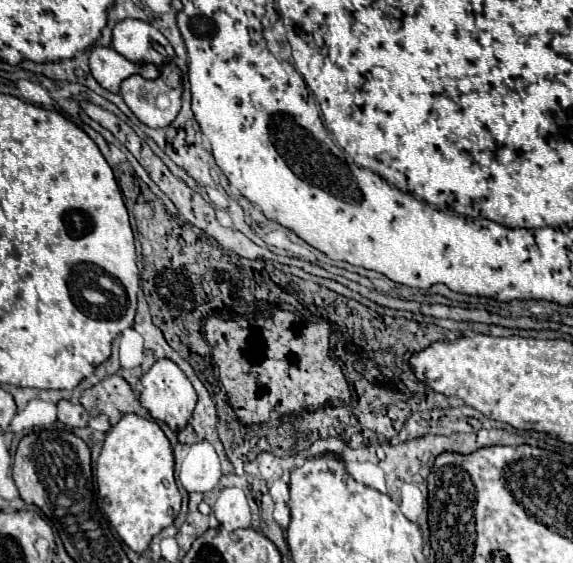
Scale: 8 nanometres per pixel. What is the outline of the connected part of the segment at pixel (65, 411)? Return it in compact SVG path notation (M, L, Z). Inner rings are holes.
M60 400L58 402L58 420L68 428L84 428L90 420L90 414L78 402Z

